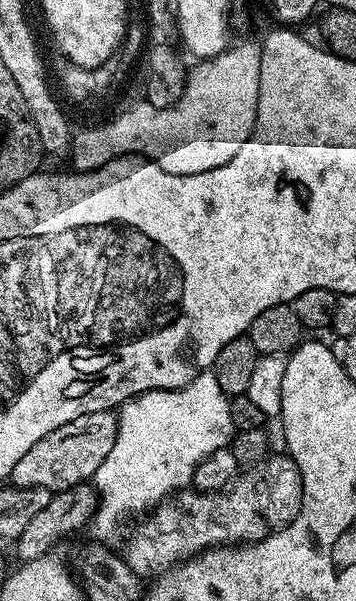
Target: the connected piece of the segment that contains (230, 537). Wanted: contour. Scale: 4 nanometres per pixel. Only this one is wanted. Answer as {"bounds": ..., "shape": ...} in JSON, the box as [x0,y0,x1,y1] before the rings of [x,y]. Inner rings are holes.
{"bounds":[126,458,302,576],"shape":[[[271,458],[245,469],[223,492],[202,494],[195,488],[185,488],[145,513],[128,538],[126,557],[130,568],[142,576],[159,576],[206,550],[255,544],[284,529],[302,504],[302,476],[292,458]]]}

